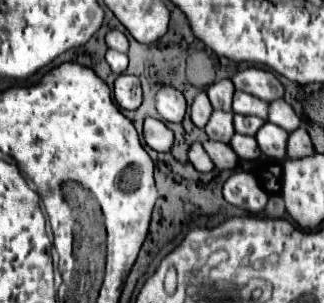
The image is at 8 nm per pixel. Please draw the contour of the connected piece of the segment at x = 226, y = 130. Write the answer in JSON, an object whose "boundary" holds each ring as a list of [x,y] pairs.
{"boundary":[[[215,110],[211,120],[209,120],[209,124],[205,126],[205,132],[207,132],[207,136],[211,140],[219,140],[219,142],[229,144],[229,140],[235,134],[235,130],[233,130],[233,114]]]}

